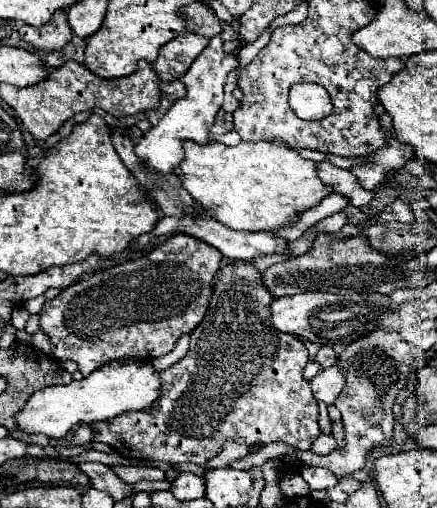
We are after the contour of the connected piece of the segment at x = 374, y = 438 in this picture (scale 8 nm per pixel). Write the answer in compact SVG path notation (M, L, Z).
M374 331L368 337L362 337L350 343L338 355L338 367L342 369L346 383L336 399L336 407L342 413L342 423L346 431L346 447L342 451L332 451L330 455L318 457L314 455L314 465L326 467L338 477L348 477L352 471L358 471L366 463L366 451L388 445L392 439L394 427L394 413L392 405L396 395L406 385L410 364L420 355L420 349L400 337L400 333L388 331Z

